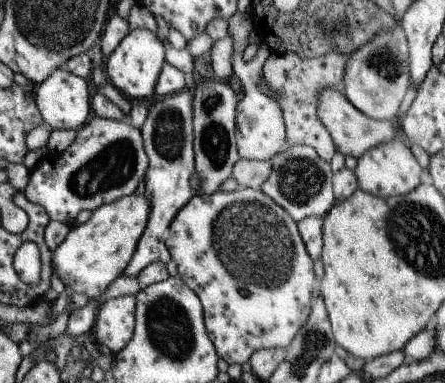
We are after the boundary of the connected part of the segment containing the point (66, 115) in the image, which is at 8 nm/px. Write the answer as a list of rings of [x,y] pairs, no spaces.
[[[60,67],[52,71],[43,83],[32,87],[34,103],[43,125],[50,131],[78,131],[91,116],[88,82]]]

